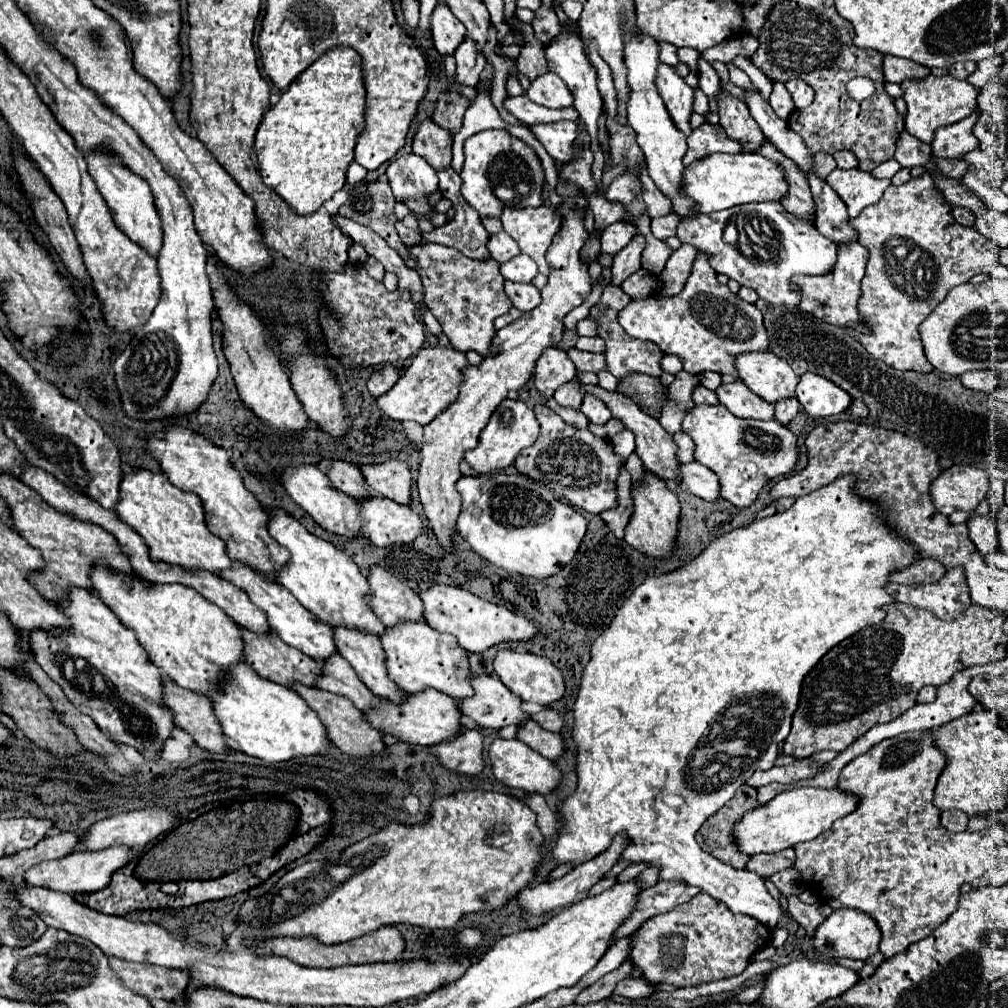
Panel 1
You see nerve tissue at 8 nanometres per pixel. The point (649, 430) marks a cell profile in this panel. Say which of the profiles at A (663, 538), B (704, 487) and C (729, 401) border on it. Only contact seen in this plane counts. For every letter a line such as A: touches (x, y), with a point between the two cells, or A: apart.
A: touches (657, 475)
B: touches (677, 472)
C: apart

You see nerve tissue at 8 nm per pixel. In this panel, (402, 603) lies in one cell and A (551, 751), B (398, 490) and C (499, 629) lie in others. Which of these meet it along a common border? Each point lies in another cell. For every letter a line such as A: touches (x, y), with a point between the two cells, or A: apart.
A: apart
B: apart
C: touches (422, 606)

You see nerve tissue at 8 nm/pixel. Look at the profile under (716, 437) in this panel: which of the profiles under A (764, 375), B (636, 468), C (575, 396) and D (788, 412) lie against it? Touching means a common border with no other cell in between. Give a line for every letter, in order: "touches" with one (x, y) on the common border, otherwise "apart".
A: apart
B: apart
C: apart
D: touches (779, 422)

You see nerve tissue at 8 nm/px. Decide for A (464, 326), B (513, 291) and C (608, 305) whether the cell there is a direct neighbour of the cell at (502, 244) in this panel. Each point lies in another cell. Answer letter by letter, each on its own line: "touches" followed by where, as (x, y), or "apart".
A: touches (495, 259)
B: apart
C: apart

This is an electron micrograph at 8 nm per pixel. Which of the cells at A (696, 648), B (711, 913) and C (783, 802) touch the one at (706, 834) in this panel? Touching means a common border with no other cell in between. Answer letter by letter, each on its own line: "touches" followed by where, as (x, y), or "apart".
A: touches (702, 824)
B: apart
C: touches (732, 833)

